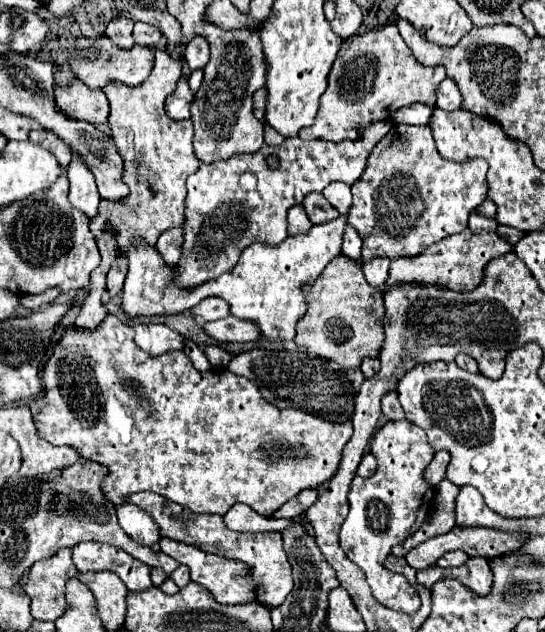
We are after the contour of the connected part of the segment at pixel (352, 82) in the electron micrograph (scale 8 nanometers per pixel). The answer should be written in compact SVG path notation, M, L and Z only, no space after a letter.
M395 25L383 29L367 31L365 35L355 35L341 43L333 69L329 73L327 89L321 95L321 105L311 127L301 131L301 139L325 139L331 143L341 143L345 139L357 139L373 121L385 121L397 109L411 103L433 105L433 91L437 83L445 79L443 67L421 65L405 41L401 39Z

